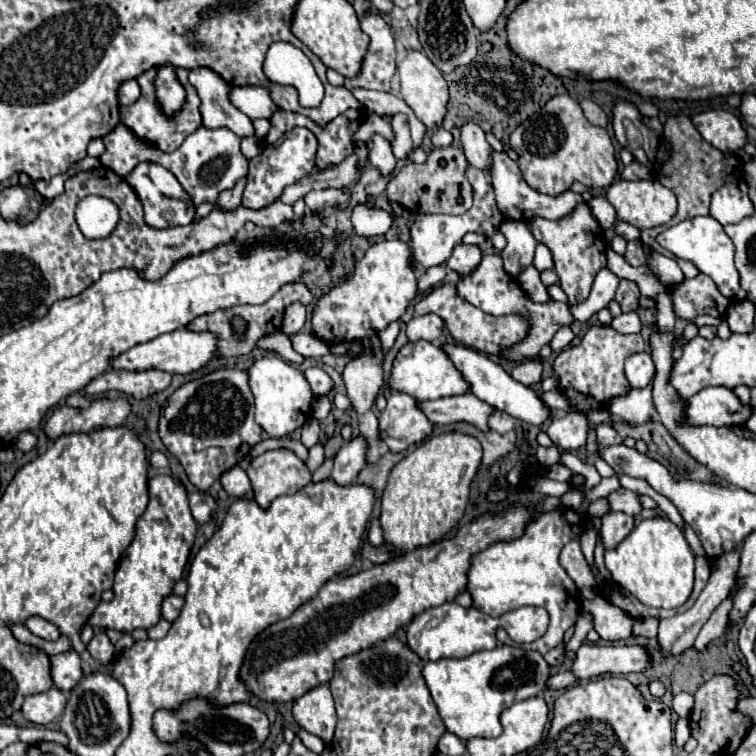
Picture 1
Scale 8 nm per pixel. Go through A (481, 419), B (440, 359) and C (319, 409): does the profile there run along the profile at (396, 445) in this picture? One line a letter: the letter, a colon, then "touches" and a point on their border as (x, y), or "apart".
A: touches (425, 414)
B: touches (406, 393)
C: apart

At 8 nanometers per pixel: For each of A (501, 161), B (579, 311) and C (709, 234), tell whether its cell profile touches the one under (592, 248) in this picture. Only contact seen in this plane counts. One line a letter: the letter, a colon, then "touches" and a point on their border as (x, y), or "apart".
A: touches (555, 219)
B: touches (590, 288)
C: apart

